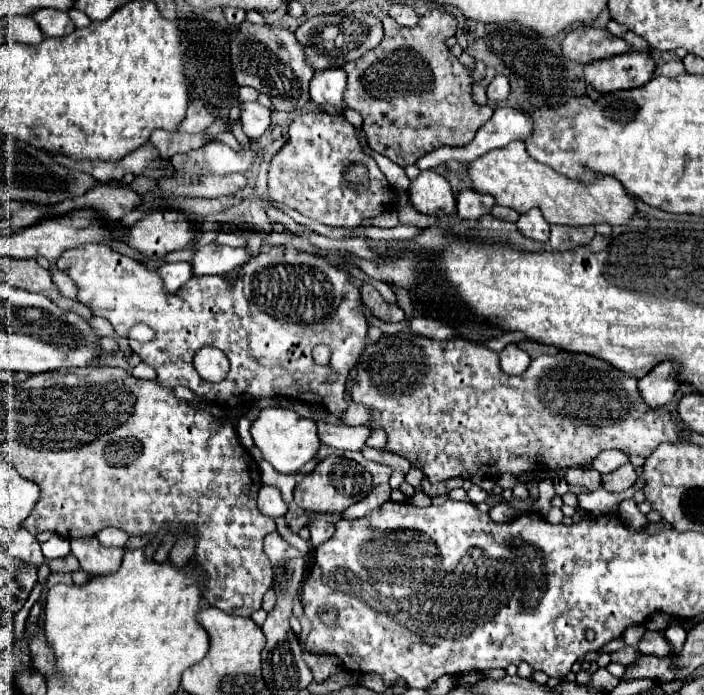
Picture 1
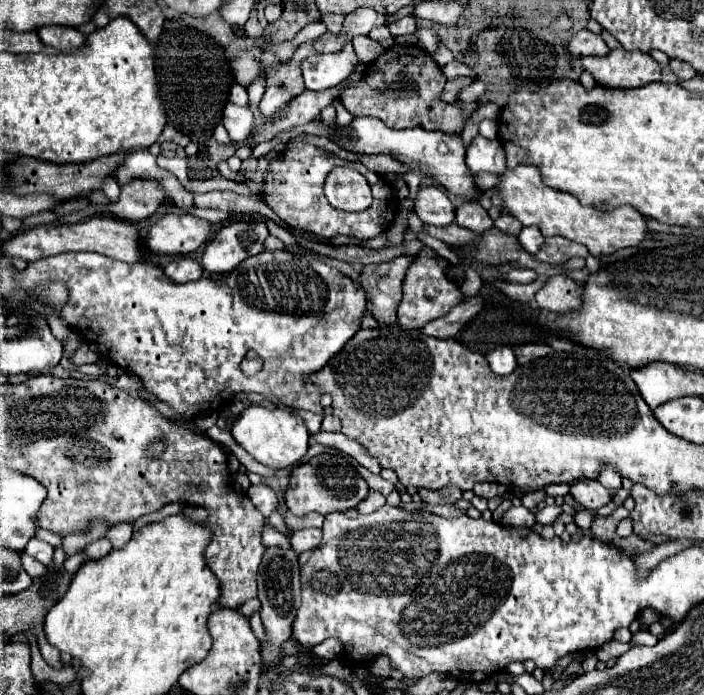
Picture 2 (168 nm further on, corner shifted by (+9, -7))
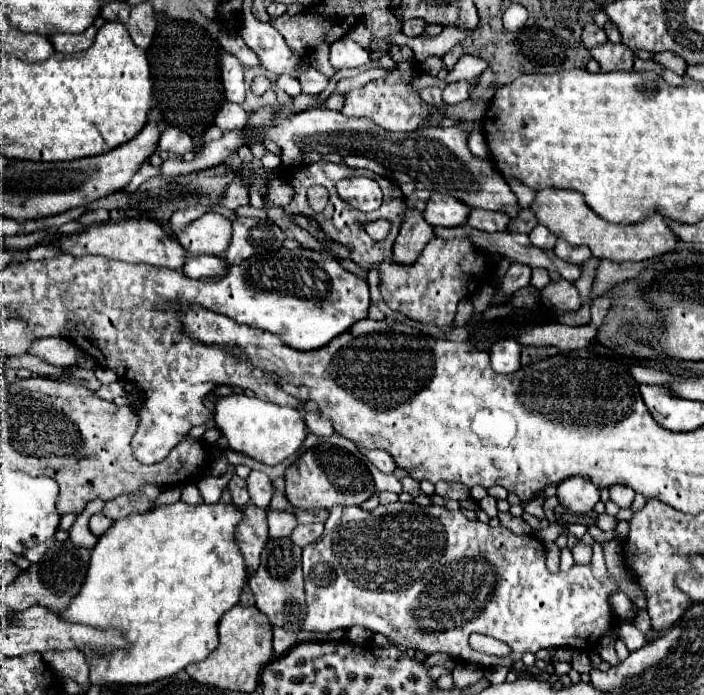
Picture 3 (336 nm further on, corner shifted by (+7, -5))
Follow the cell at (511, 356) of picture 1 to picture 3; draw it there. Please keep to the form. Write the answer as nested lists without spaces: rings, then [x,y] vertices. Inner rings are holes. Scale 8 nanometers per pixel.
[[[501,340],[493,344],[489,354],[491,354],[491,366],[497,374],[513,374],[521,368],[519,362],[521,344],[515,340]]]

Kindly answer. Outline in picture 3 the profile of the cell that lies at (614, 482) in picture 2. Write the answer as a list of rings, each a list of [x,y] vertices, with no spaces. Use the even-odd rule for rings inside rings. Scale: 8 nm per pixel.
[[[615,484],[613,488],[609,488],[609,494],[611,494],[611,500],[613,500],[619,508],[627,508],[627,506],[631,506],[633,496],[635,496],[633,488],[623,486],[623,484]]]

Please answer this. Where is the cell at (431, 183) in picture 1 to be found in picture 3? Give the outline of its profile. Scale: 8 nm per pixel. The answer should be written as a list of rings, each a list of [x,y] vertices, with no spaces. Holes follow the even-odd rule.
[[[433,192],[423,216],[431,226],[457,226],[467,220],[469,210],[469,206],[455,200],[453,196]]]

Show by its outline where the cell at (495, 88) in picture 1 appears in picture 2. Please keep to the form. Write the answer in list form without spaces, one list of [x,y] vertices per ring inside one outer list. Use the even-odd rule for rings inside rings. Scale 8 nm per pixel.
[[[475,80],[473,84],[465,86],[463,90],[459,90],[459,102],[465,102],[465,104],[473,104],[479,100],[479,96],[485,92],[485,84],[481,80]]]

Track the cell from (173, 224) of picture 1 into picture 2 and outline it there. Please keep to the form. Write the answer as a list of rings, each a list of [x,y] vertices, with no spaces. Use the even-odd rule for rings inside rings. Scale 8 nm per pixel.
[[[167,214],[151,230],[147,246],[159,254],[191,254],[209,242],[211,224],[191,214]]]

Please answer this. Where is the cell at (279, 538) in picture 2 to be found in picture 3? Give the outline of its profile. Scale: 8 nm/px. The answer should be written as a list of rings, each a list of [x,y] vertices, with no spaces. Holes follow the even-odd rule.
[[[269,510],[267,520],[269,520],[269,536],[271,538],[289,538],[293,528],[297,526],[297,520],[291,512]]]

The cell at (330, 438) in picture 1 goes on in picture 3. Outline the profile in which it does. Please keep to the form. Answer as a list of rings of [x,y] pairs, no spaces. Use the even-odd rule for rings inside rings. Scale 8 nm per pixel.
[[[355,444],[357,448],[359,448],[359,452],[363,454],[363,456],[367,456],[381,472],[393,472],[397,466],[393,464],[393,458],[387,454],[387,452],[383,452],[383,450],[369,450],[369,448],[365,448],[365,446],[361,446],[361,444]]]

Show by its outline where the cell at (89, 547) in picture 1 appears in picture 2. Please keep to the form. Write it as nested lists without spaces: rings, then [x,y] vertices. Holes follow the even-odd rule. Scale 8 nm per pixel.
[[[99,538],[95,542],[91,542],[89,546],[85,546],[85,554],[87,554],[87,560],[97,560],[97,558],[103,558],[105,554],[109,554],[111,550],[111,542],[107,538]]]

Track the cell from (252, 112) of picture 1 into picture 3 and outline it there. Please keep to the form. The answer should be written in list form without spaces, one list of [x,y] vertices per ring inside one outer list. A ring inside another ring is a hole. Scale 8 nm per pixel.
[[[225,102],[215,118],[215,126],[219,126],[223,132],[243,130],[247,126],[247,120],[249,120],[249,114],[239,104]]]

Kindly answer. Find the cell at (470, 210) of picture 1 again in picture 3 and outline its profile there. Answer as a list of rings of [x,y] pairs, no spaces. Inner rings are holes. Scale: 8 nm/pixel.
[[[471,210],[467,224],[483,230],[483,232],[501,232],[505,230],[505,224],[509,222],[509,216],[503,212],[491,212],[491,210]],[[505,216],[505,220],[503,220]]]

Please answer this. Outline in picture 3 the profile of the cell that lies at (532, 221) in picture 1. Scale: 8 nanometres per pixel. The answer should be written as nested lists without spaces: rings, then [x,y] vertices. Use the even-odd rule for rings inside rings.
[[[537,224],[537,226],[531,230],[529,238],[531,238],[531,244],[533,244],[533,246],[543,248],[543,250],[551,250],[553,244],[555,244],[555,240],[557,240],[557,238],[555,238],[545,226],[541,226],[541,224]]]

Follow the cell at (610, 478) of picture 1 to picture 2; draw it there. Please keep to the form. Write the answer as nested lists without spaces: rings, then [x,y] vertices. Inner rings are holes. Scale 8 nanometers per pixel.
[[[597,480],[573,482],[569,494],[587,510],[597,510],[603,504],[611,502],[611,492],[607,488],[603,488]]]

